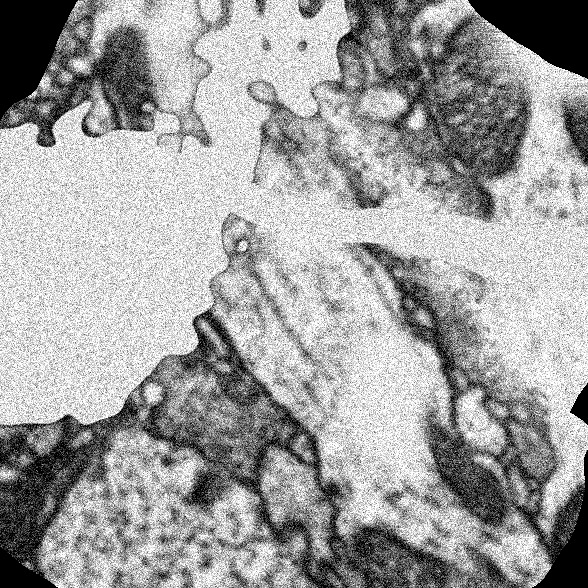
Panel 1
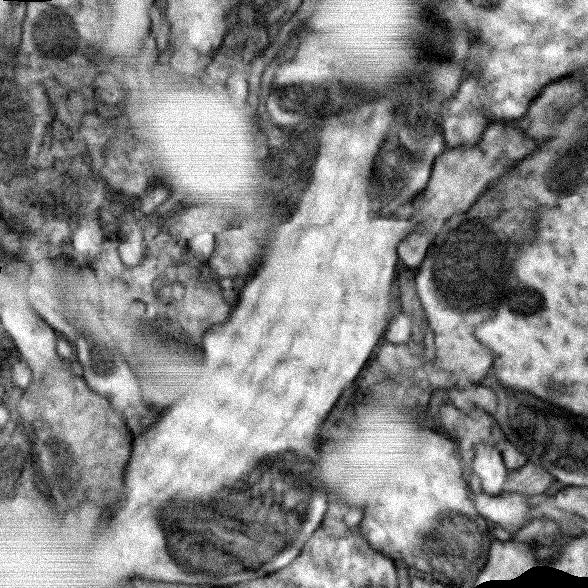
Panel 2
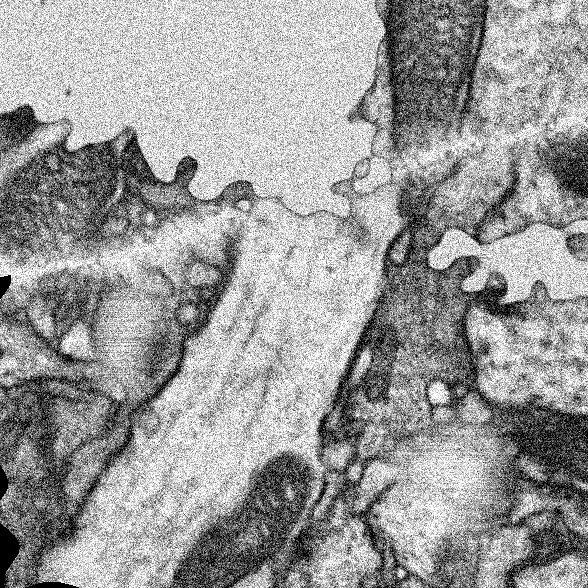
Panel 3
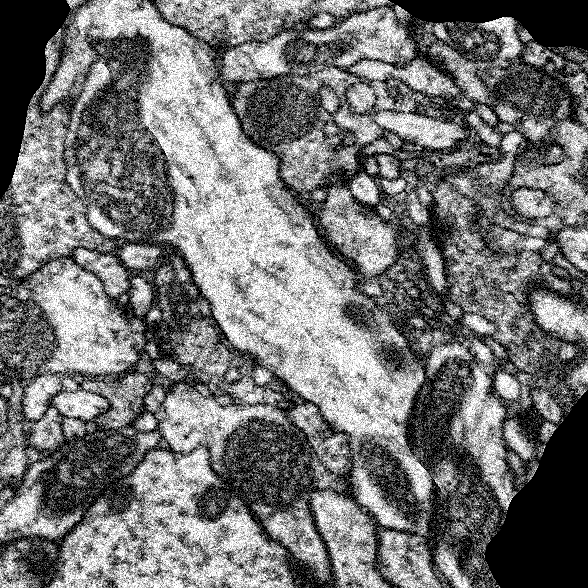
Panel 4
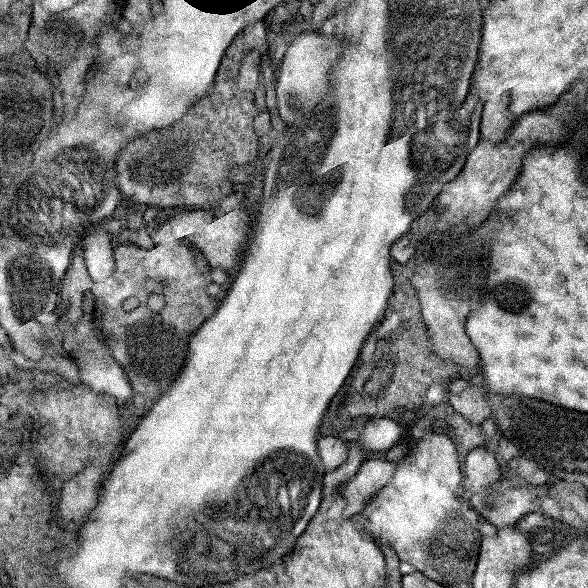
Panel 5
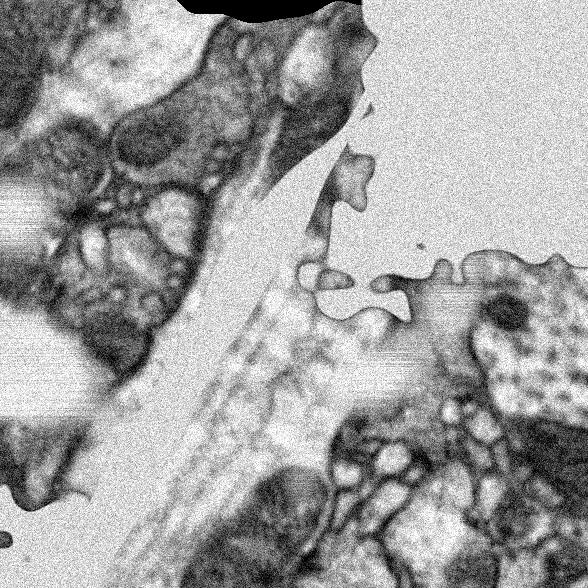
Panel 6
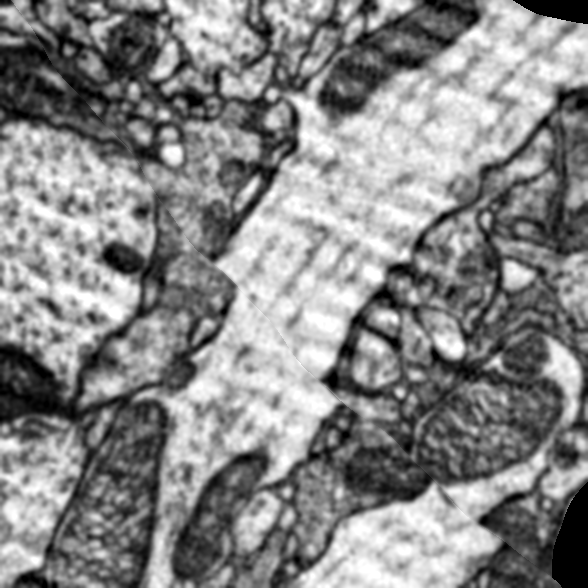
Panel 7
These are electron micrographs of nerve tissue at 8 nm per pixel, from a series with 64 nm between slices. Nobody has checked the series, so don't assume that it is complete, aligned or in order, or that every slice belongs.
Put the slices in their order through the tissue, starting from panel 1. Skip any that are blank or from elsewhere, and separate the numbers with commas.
1, 7, 3, 6, 5, 2, 4

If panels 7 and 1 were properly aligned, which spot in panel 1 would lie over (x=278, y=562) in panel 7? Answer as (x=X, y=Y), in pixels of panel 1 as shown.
(x=523, y=422)

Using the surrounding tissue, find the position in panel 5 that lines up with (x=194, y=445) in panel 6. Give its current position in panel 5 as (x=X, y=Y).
(x=190, y=428)

